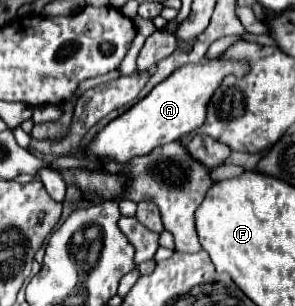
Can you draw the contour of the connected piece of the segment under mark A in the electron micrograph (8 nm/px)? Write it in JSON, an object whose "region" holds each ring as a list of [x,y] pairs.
{"region":[[[224,57],[208,59],[206,63],[182,65],[166,81],[158,83],[142,101],[130,107],[126,113],[110,121],[96,139],[88,145],[88,153],[96,159],[112,157],[114,161],[130,161],[134,157],[150,153],[154,147],[166,145],[170,141],[182,139],[184,135],[194,133],[206,121],[206,105],[224,77],[244,77],[248,73],[248,61],[234,61]]]}

